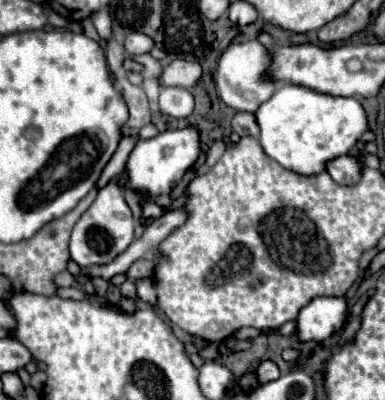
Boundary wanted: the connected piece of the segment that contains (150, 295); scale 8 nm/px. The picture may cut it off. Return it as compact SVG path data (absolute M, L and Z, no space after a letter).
M139 280L137 284L137 294L141 300L145 300L147 304L155 304L157 302L157 292L155 292L155 282L153 280Z

